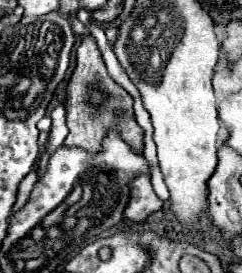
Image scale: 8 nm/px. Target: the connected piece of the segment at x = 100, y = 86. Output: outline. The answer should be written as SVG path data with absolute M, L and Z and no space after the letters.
M91 35L83 37L83 41L77 49L77 65L75 65L75 71L73 71L69 85L67 85L65 107L67 107L69 135L65 139L65 145L67 147L85 147L89 151L97 151L97 147L101 147L101 139L103 139L105 131L109 127L113 127L115 109L125 107L125 111L129 111L131 105L133 105L133 97L121 85L117 85L111 79L111 75L107 73L95 39Z

